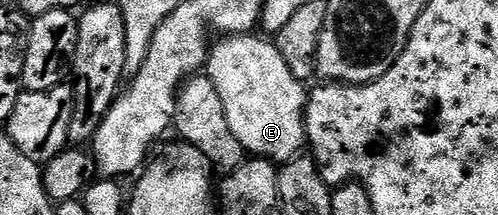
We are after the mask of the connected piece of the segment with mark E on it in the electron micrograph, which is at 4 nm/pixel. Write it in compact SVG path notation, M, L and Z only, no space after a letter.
M228 35L211 46L206 66L206 76L218 87L218 96L222 98L222 107L226 107L226 119L230 122L230 131L234 131L234 139L242 143L242 147L253 158L267 159L273 163L291 161L305 148L304 107L306 104L305 86L294 75L290 75L290 67L278 55L275 44L263 36Z

